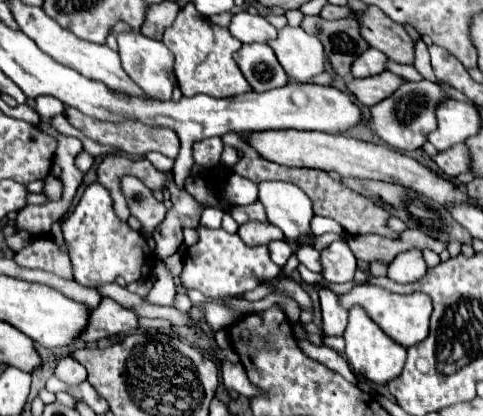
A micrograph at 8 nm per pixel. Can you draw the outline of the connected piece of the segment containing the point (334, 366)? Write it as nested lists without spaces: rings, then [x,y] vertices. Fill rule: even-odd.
[[[296,338],[296,340],[298,340],[298,348],[302,348],[302,352],[306,352],[306,356],[310,356],[312,360],[322,362],[326,368],[330,368],[332,372],[338,372],[338,374],[344,376],[348,382],[352,382],[352,384],[356,382],[356,376],[354,376],[354,372],[350,370],[348,362],[346,362],[336,350],[314,346],[314,344],[310,344],[310,342],[304,340],[304,338]]]

